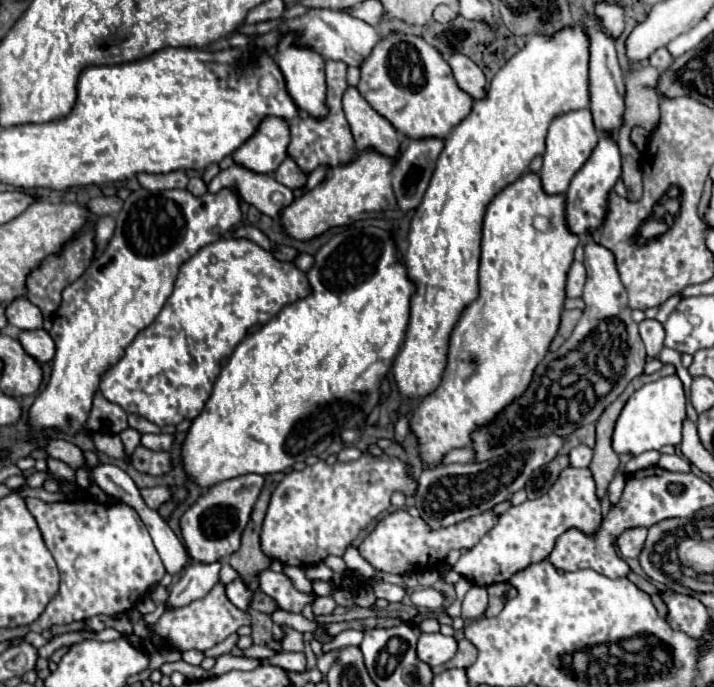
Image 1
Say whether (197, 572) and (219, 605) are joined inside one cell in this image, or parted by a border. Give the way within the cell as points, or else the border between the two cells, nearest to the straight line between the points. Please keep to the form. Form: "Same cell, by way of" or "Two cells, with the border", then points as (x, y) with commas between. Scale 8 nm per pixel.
Two cells, with the border (166, 605), (183, 607), (196, 599), (202, 599), (219, 582)

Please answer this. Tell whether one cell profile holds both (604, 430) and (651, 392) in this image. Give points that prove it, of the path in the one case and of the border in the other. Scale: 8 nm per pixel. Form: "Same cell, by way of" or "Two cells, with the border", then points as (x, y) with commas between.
Two cells, with the border (622, 457), (614, 451), (612, 437), (616, 421), (631, 396)

